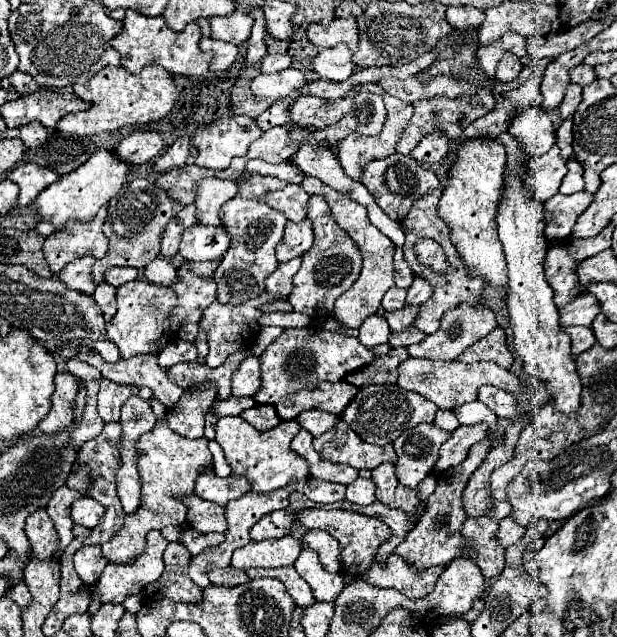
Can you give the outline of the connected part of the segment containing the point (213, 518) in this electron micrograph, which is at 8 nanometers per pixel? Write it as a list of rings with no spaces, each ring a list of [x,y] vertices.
[[[183,496],[187,510],[187,524],[193,526],[199,532],[225,532],[227,520],[225,510],[209,500],[203,500],[199,496]]]

